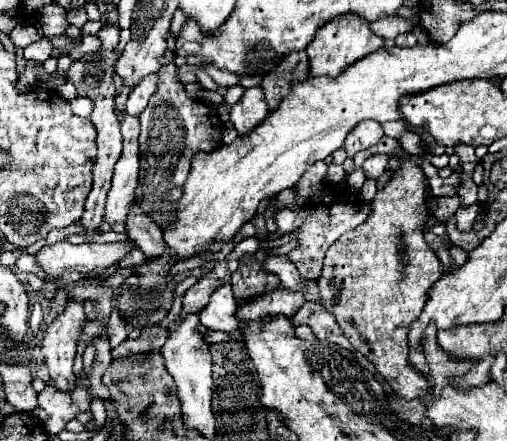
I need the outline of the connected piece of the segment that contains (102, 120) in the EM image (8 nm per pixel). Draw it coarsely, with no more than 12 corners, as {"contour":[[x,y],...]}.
{"contour":[[116,49],[74,61],[66,79],[94,101],[98,129],[94,185],[80,219],[86,233],[102,223],[122,153],[114,115]]}

